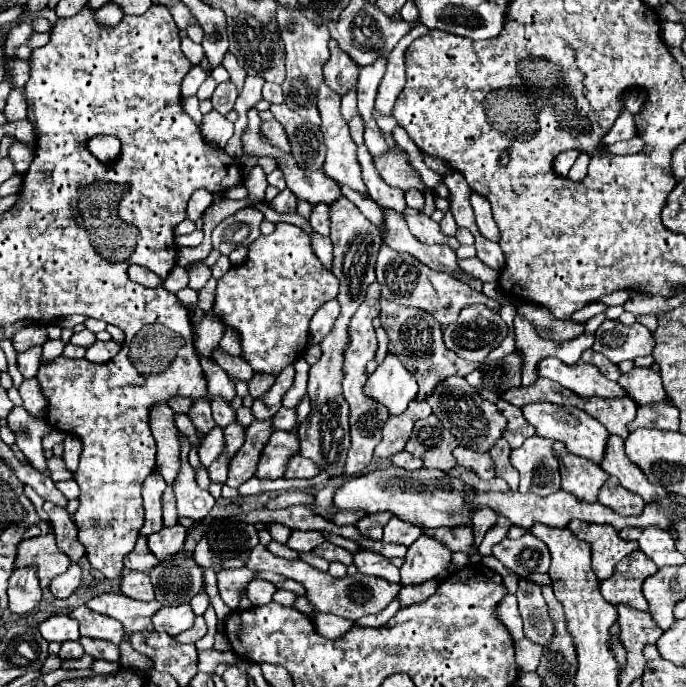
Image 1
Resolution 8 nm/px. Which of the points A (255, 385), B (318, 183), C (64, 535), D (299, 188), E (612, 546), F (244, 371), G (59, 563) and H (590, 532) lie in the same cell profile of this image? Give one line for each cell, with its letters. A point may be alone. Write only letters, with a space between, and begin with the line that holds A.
A
B D
C
E H
F
G

